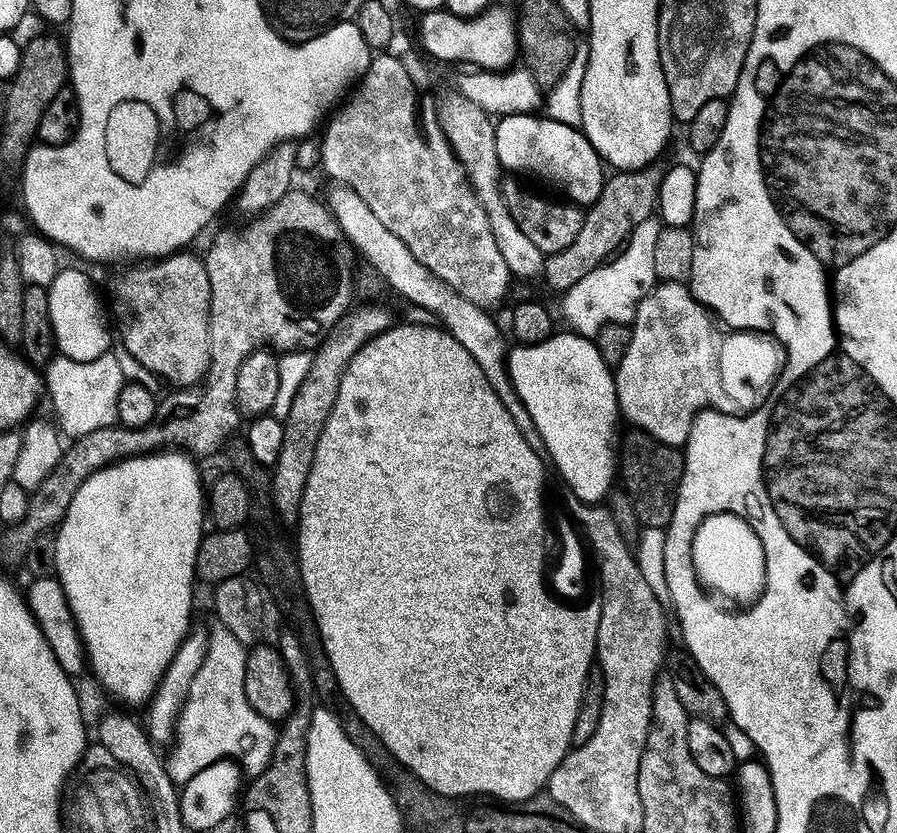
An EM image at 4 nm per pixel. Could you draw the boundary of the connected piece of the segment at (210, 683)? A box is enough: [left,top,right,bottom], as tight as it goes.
[166,626,277,786]

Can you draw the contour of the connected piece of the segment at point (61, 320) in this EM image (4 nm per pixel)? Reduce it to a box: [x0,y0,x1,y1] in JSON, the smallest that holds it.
[47,266,112,362]

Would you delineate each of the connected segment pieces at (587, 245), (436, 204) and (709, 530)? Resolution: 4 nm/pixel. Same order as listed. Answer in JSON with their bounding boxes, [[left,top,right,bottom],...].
[[542,163,665,294],[320,54,510,309],[688,508,768,616]]

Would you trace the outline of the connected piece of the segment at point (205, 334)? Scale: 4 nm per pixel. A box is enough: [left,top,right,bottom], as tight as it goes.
[108,250,210,389]

